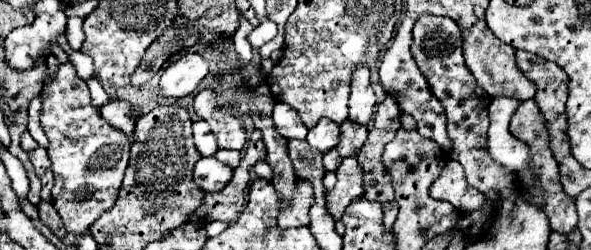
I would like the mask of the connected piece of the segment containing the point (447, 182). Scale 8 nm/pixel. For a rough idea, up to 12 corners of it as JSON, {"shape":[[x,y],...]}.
{"shape":[[445,163],[431,197],[461,213],[479,211],[485,195],[469,187],[461,163]]}

